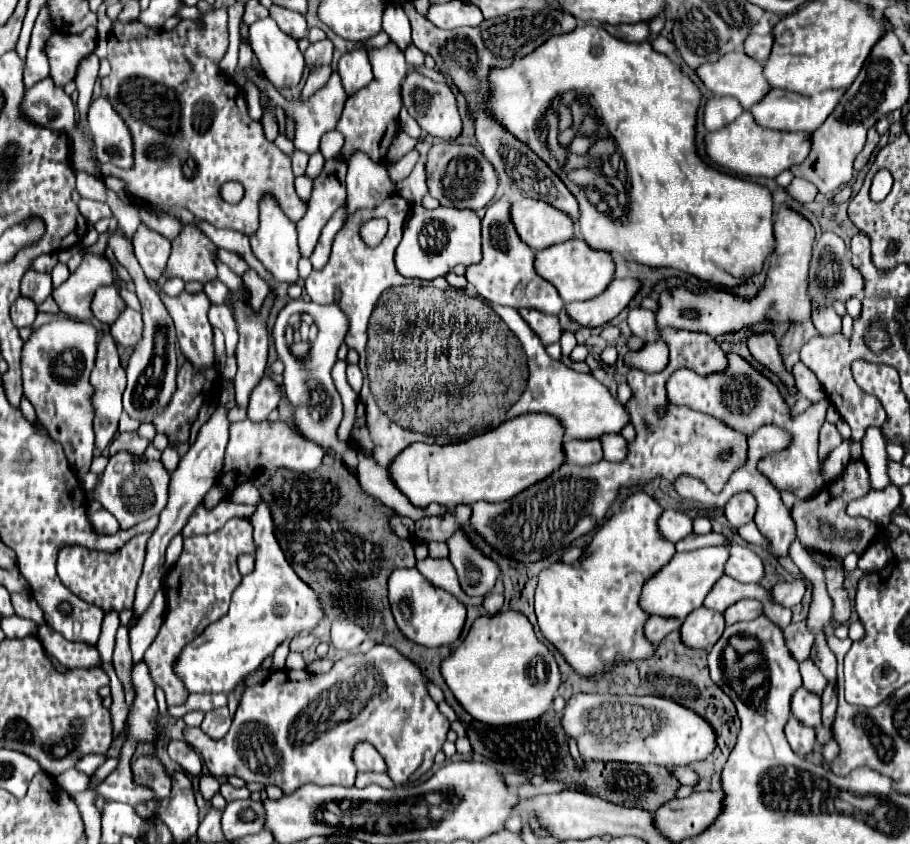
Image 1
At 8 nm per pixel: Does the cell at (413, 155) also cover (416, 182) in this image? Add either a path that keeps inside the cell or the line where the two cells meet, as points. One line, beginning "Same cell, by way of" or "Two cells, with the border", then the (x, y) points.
Two cells, with the border (395, 183), (399, 183), (399, 181), (405, 180), (412, 173), (412, 170), (414, 169), (414, 166), (419, 162), (419, 159), (421, 159)

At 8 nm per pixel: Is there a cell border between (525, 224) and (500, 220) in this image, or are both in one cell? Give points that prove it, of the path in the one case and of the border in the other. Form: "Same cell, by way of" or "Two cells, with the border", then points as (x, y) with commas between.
Two cells, with the border (513, 199), (511, 201), (512, 222), (515, 224), (520, 238), (527, 242), (530, 248), (533, 248), (535, 251)

